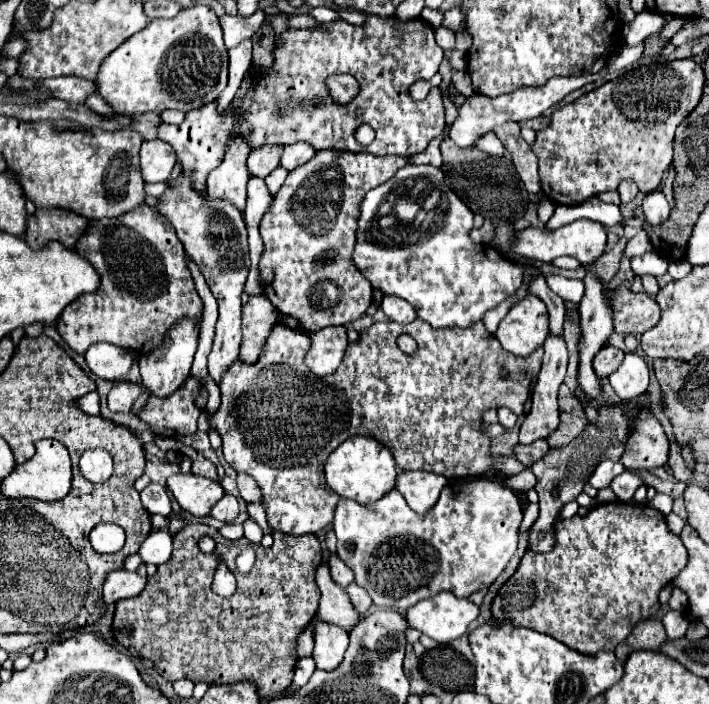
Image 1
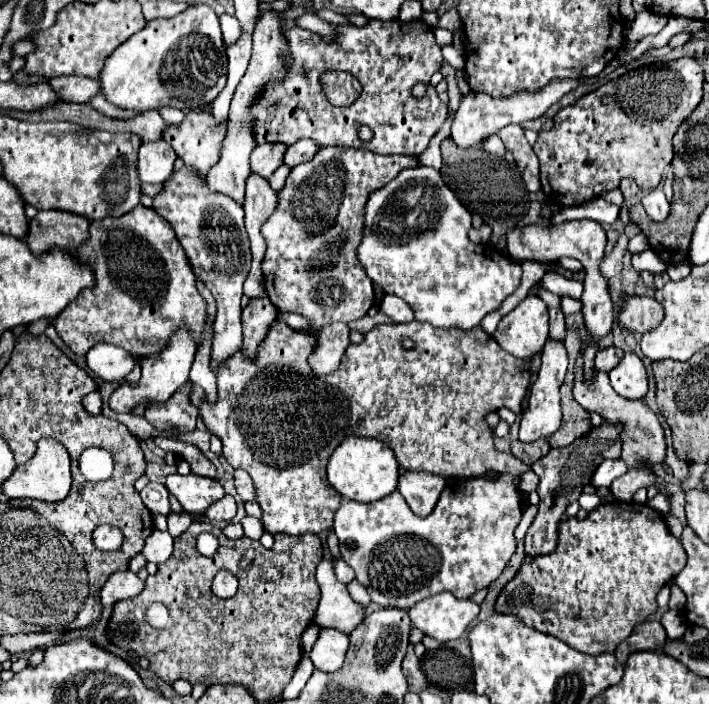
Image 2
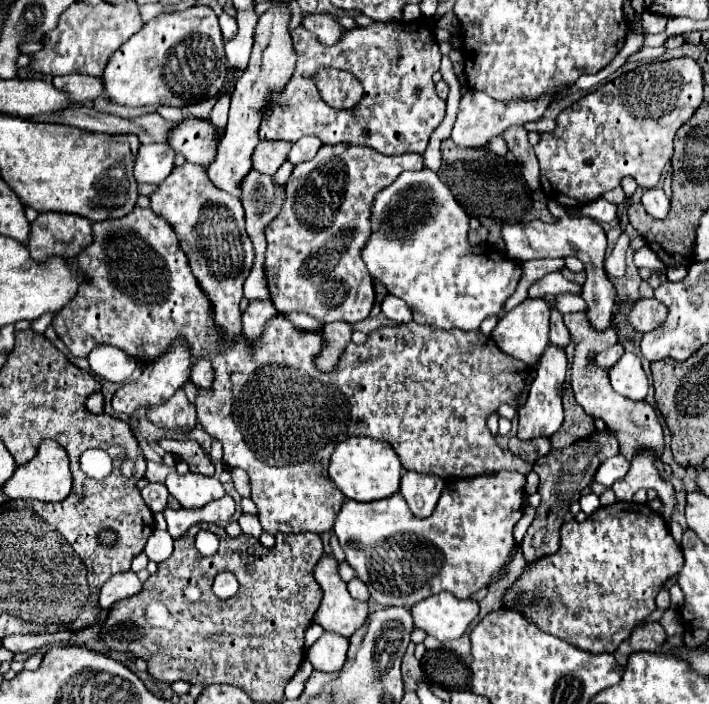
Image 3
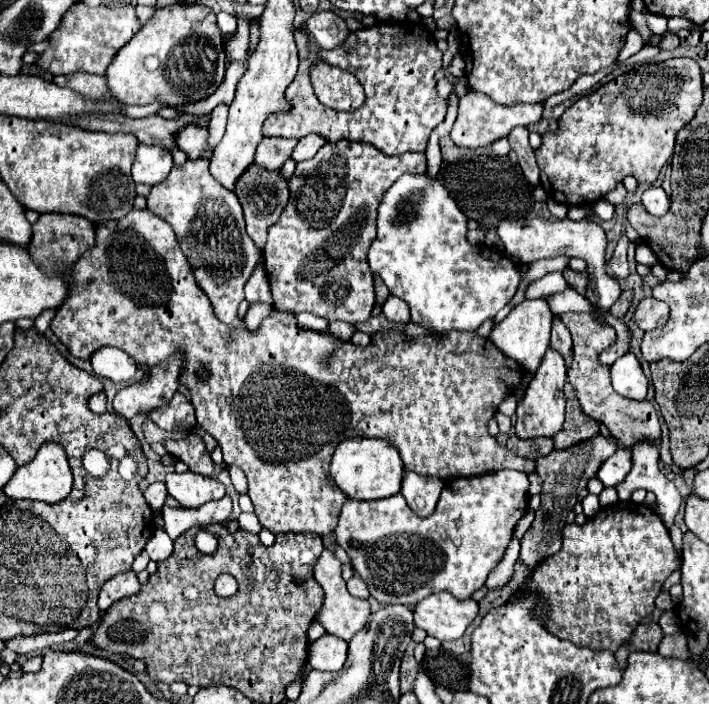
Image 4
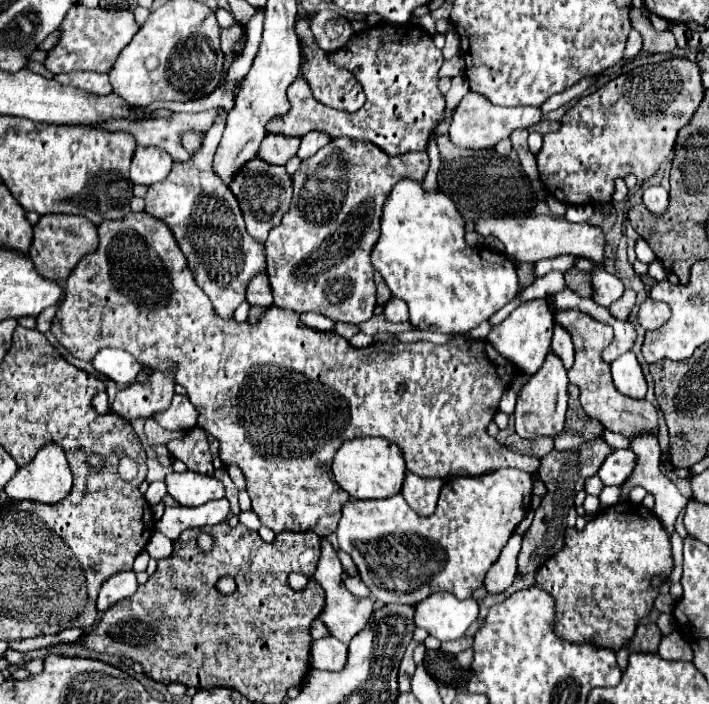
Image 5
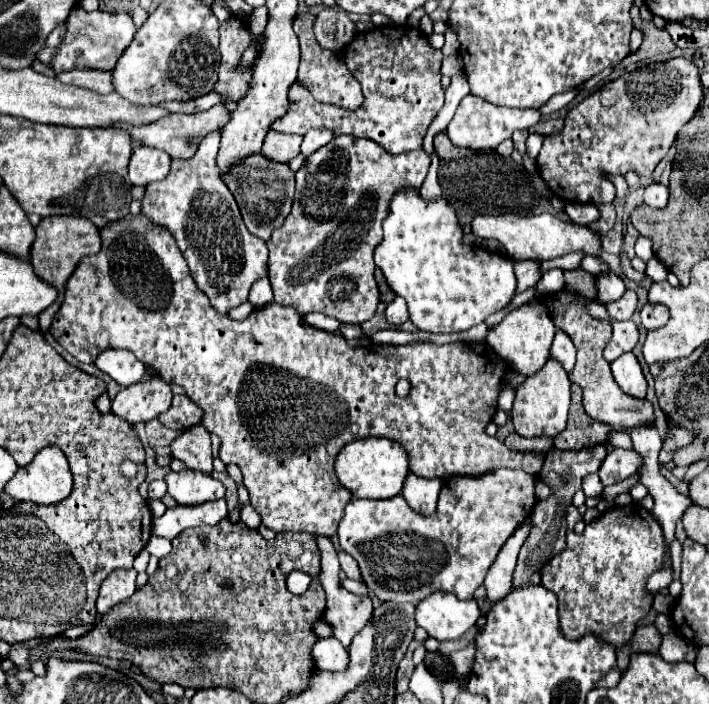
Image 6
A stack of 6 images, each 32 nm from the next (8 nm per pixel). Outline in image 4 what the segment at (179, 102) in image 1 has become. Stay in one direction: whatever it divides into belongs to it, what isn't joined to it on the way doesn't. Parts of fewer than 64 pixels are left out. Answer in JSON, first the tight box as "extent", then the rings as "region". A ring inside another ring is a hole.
{"extent":[108,4,226,106],"region":[[[204,4],[160,8],[108,66],[108,94],[128,106],[152,102],[180,106],[212,96],[224,82],[226,52],[216,14]]]}

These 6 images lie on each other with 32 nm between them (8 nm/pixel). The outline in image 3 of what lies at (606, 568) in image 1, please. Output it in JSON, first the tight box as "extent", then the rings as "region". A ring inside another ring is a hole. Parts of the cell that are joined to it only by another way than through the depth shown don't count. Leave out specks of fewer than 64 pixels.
{"extent":[502,502,682,654],"region":[[[614,502],[612,506],[600,506],[584,522],[566,522],[564,528],[560,528],[558,552],[536,560],[536,564],[526,564],[522,576],[506,590],[502,608],[518,608],[528,622],[580,650],[590,650],[594,654],[614,652],[618,644],[656,610],[656,594],[668,578],[680,572],[682,566],[682,548],[672,538],[658,512],[648,504]]]}

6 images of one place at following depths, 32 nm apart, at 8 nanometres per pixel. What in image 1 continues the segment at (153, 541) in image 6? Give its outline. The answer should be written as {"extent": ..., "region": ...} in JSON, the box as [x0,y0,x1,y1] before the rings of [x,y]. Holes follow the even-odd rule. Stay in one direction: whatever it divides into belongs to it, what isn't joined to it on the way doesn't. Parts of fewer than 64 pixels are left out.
{"extent":[138,530,172,564],"region":[[[162,530],[150,534],[140,546],[138,554],[144,564],[164,564],[172,554],[172,536]]]}

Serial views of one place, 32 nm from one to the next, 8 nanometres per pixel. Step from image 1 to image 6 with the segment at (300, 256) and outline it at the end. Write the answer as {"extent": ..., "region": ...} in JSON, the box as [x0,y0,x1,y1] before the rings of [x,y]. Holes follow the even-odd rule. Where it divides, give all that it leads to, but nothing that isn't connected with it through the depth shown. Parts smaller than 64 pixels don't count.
{"extent":[266,136,428,324],"region":[[[336,136],[330,144],[316,150],[296,172],[296,196],[292,202],[292,212],[266,242],[270,250],[268,278],[274,290],[274,302],[280,306],[290,306],[298,314],[322,312],[348,324],[370,320],[378,306],[372,254],[382,240],[382,220],[386,218],[388,202],[402,184],[420,188],[428,174],[428,166],[428,154],[408,152],[392,156],[372,140],[354,136]]]}

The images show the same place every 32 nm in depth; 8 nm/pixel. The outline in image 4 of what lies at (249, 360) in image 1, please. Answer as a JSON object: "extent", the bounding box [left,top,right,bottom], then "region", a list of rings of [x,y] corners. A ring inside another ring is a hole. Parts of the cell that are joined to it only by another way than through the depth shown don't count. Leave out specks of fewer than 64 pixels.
{"extent":[244,302,274,332],"region":[[[254,302],[250,304],[246,316],[244,316],[244,328],[248,332],[256,332],[260,328],[260,324],[264,322],[264,318],[268,318],[268,314],[274,310],[272,304],[260,304],[260,302]]]}

